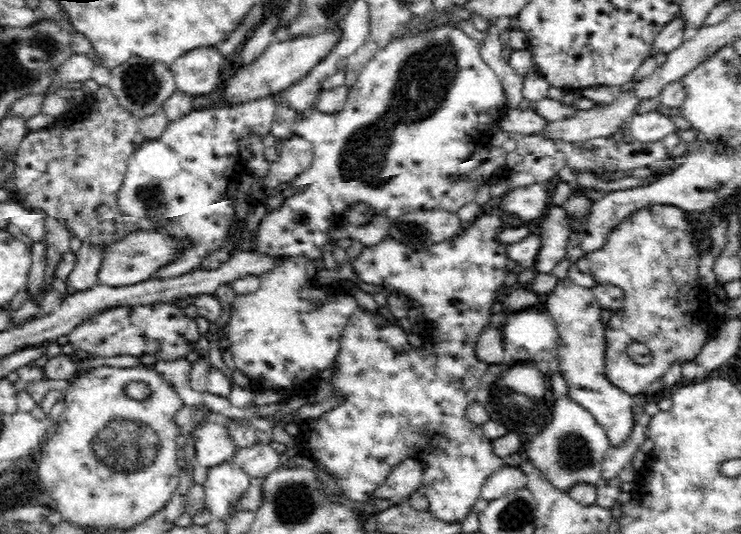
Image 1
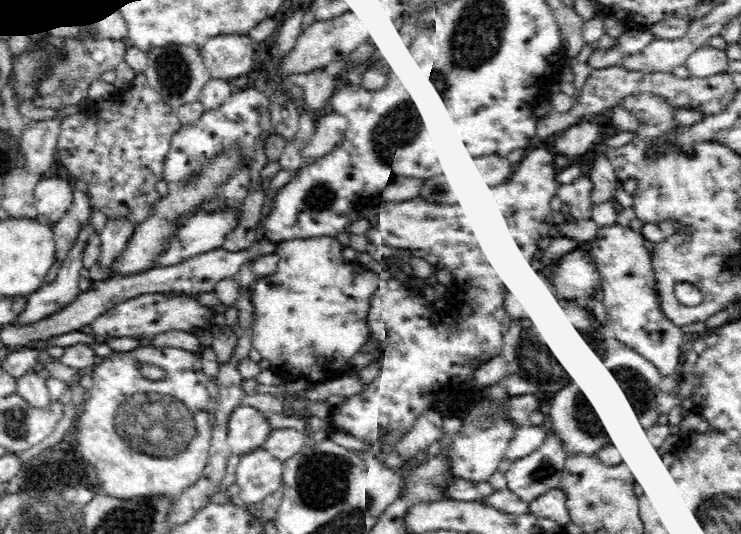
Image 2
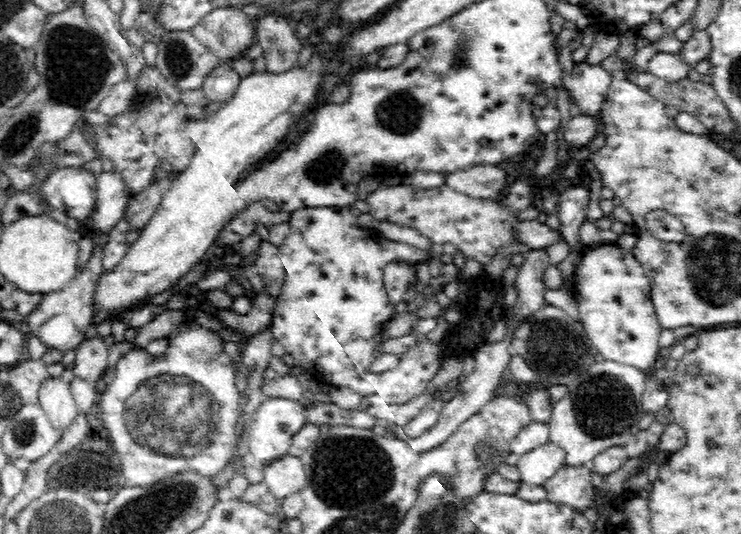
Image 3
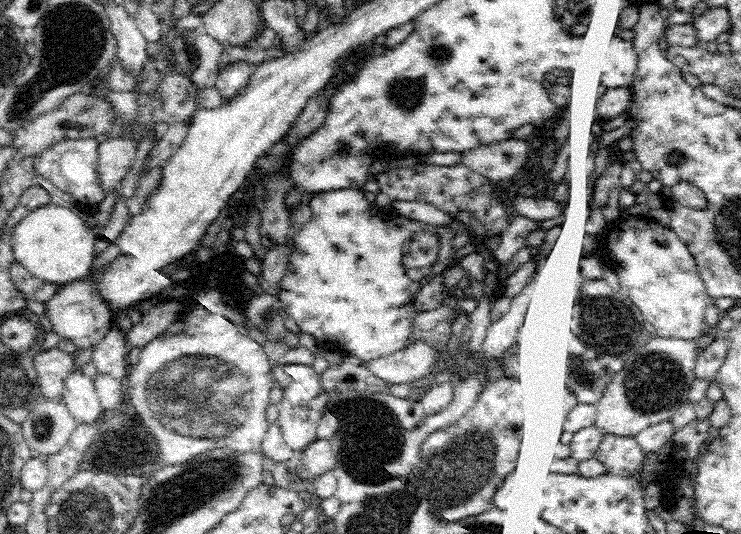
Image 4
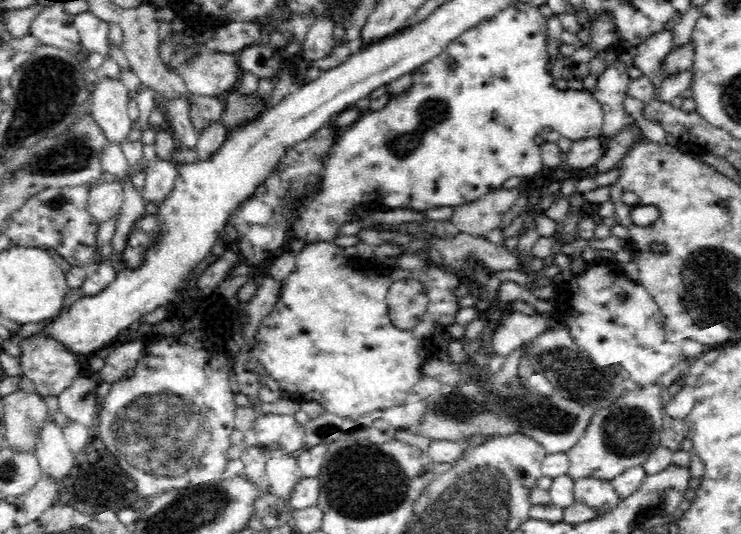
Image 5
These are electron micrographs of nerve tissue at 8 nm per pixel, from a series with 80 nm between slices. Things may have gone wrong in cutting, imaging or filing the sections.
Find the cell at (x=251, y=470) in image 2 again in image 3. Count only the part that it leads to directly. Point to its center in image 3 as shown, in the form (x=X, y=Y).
(x=286, y=475)

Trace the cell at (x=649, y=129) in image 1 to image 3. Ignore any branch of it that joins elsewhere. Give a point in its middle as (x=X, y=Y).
(x=670, y=67)

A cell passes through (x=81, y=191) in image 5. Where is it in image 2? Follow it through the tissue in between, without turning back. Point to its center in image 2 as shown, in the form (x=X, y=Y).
(x=53, y=196)

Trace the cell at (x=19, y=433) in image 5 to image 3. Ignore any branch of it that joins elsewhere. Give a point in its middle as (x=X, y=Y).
(x=25, y=378)

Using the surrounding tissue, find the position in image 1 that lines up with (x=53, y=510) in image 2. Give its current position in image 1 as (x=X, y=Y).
(x=16, y=531)

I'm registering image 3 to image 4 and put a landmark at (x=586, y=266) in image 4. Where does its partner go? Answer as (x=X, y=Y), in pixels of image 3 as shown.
(x=546, y=289)

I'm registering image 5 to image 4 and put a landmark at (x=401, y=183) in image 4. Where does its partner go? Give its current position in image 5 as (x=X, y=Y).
(x=383, y=236)

